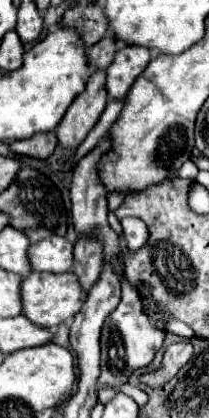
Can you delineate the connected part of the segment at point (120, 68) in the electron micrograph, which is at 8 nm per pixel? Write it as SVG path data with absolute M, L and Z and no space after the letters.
M123 45L117 51L113 63L107 67L105 87L109 97L115 99L125 97L149 61L151 61L151 49L139 49L139 45Z

